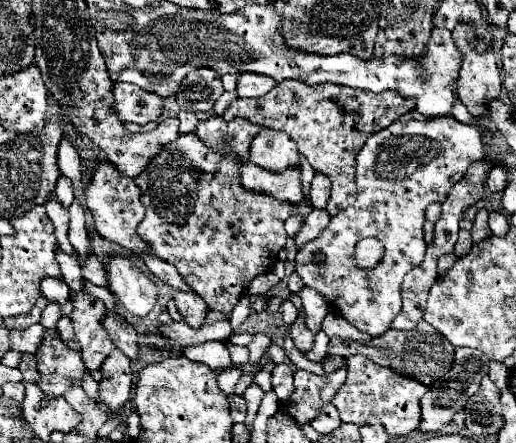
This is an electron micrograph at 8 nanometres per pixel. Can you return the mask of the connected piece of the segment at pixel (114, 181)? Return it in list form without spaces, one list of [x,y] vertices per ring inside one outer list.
[[[99,160],[91,178],[89,186],[85,186],[85,208],[91,210],[95,232],[111,242],[121,244],[123,248],[131,250],[133,254],[151,254],[149,242],[145,242],[137,234],[137,224],[143,220],[145,206],[141,202],[141,192],[137,190],[135,182],[131,178],[125,178],[119,174],[119,170],[109,160]]]

